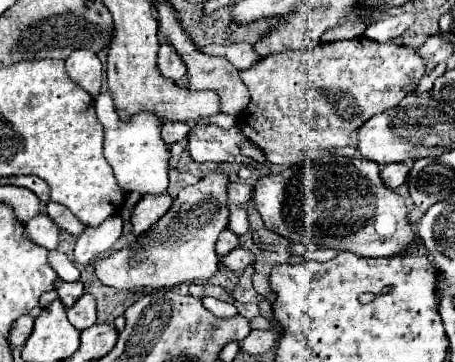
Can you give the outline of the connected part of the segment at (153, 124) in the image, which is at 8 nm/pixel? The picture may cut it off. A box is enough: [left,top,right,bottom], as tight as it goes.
[96,92,168,194]

